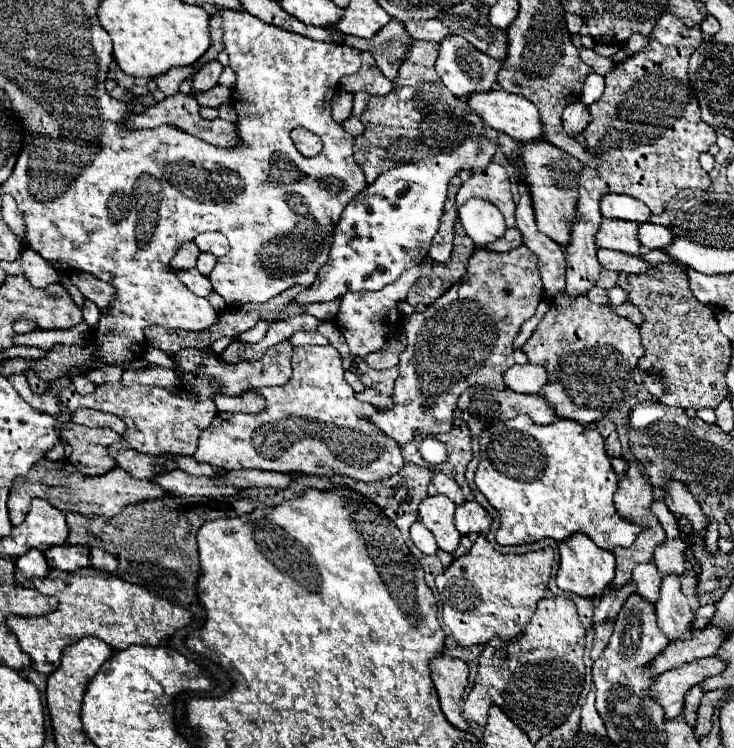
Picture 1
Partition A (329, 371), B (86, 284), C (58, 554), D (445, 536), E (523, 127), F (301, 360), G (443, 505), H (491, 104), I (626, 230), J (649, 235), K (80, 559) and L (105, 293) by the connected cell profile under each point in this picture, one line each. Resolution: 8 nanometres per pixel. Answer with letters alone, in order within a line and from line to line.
A F
B L
C K
D G
E H
I
J

